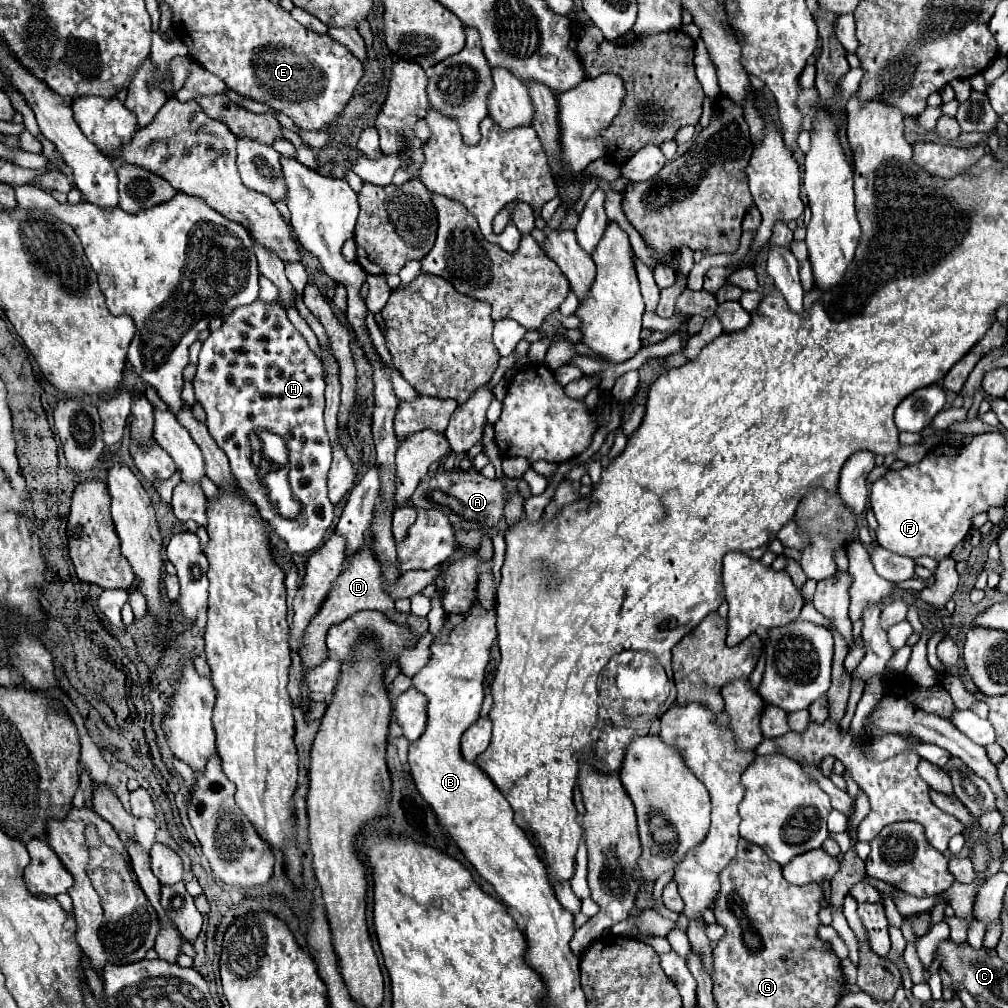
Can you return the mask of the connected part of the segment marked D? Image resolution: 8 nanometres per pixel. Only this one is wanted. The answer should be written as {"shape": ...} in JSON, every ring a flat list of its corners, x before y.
{"shape":[[367,533,365,537,365,543,359,551,355,553,347,553,347,559,345,559,345,565,341,569,341,575,333,581,333,587,327,595,327,599,323,601,321,609,317,611,317,615,311,619,309,627,305,629,305,635,303,635,303,645,299,647,299,655,301,655,301,661,303,661,303,679,301,679,301,703,299,703,299,711,303,713,303,717,309,713,309,705,311,705,311,691,305,683,305,675,309,669,321,665,329,655,327,647,325,647,325,635,329,633,329,627,345,621,345,617,349,615,355,615,357,611,363,611,363,609,377,609,377,611,393,611,395,609,395,601,383,593,381,589,381,565,379,561,375,559,373,555,373,549,371,549,371,543,373,543,373,537,371,533]]}

